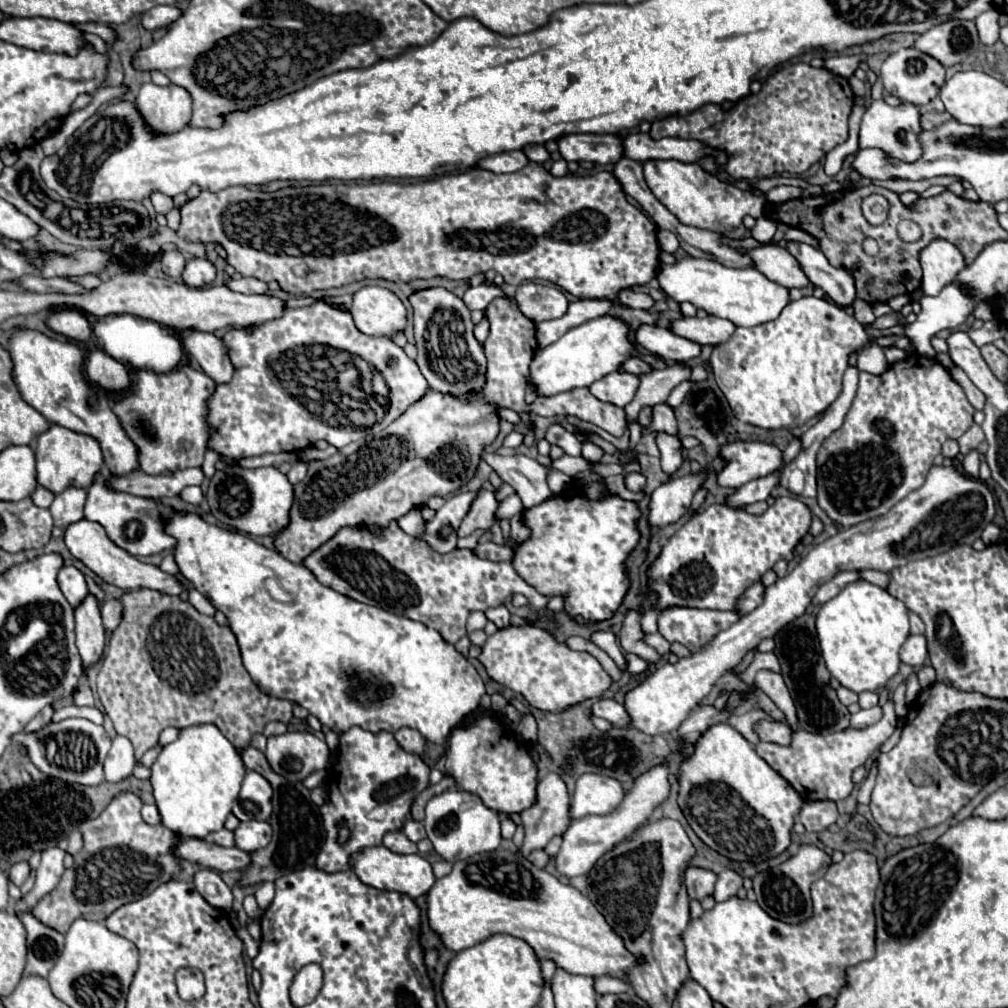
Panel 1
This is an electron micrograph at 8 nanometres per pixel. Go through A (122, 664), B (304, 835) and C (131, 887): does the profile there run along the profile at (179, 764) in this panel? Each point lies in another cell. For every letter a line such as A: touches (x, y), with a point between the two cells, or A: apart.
A: touches (218, 730)
B: touches (242, 760)
C: touches (171, 830)

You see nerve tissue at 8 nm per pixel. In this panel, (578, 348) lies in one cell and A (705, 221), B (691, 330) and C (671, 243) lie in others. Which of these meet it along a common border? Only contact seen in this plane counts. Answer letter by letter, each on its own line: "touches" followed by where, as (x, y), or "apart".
A: apart
B: apart
C: apart

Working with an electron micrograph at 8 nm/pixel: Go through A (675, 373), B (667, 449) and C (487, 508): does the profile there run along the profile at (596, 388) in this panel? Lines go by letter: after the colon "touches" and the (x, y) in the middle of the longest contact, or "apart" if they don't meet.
A: touches (635, 392)
B: apart
C: apart

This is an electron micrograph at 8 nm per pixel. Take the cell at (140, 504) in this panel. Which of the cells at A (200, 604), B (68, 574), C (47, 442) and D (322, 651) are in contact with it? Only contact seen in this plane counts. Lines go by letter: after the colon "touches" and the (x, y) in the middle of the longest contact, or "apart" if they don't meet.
A: apart
B: apart
C: touches (94, 477)
D: touches (171, 534)

